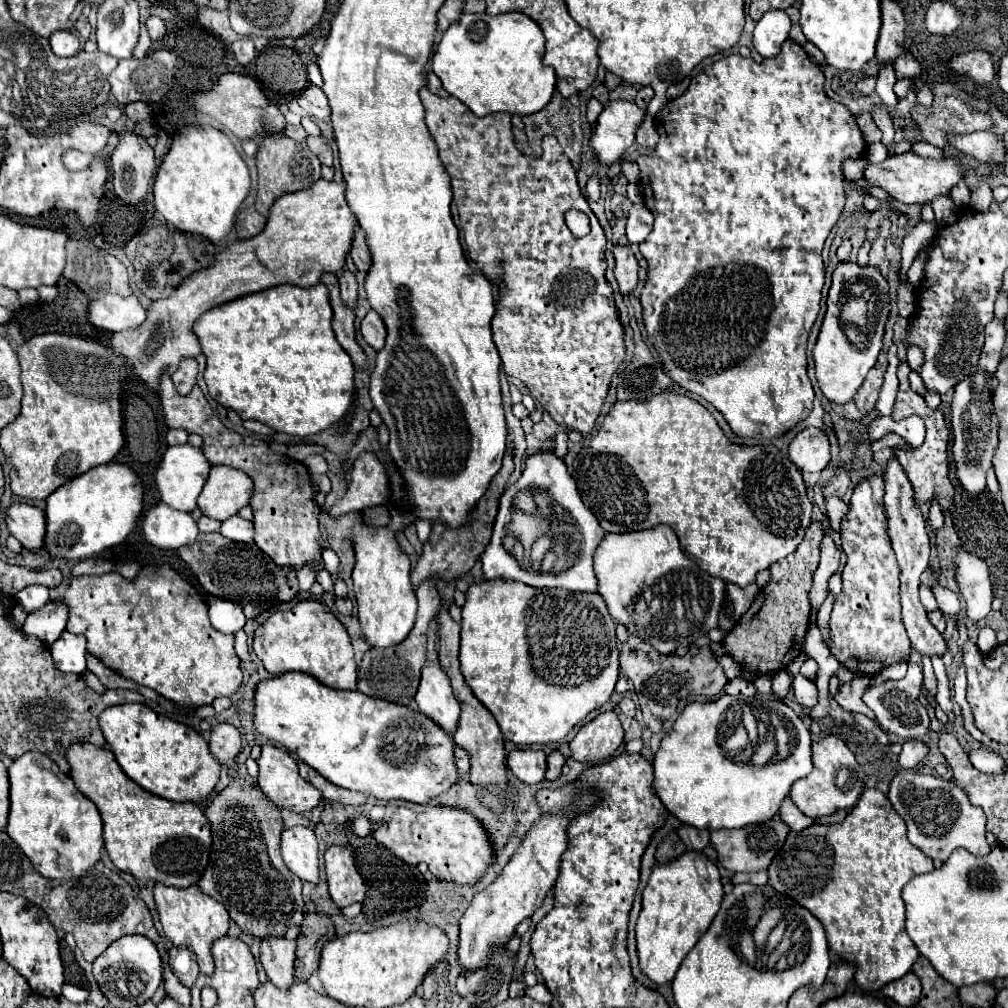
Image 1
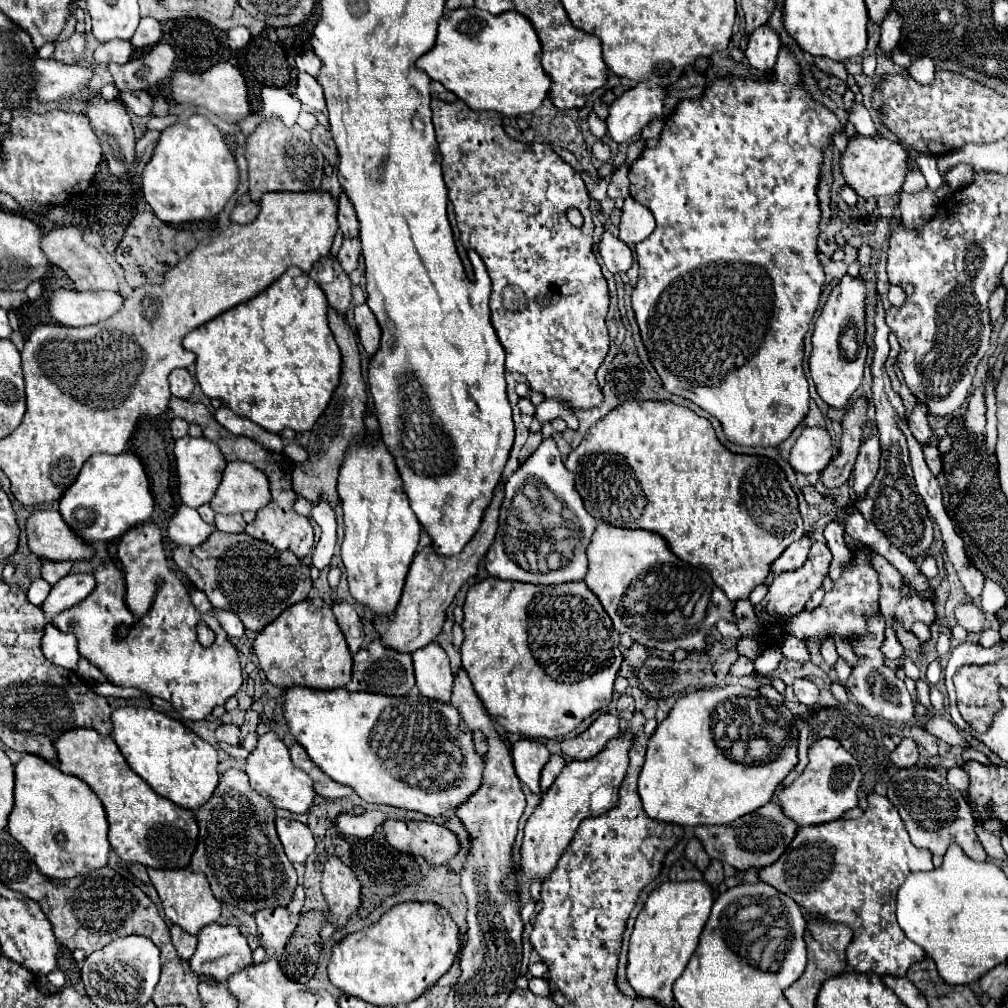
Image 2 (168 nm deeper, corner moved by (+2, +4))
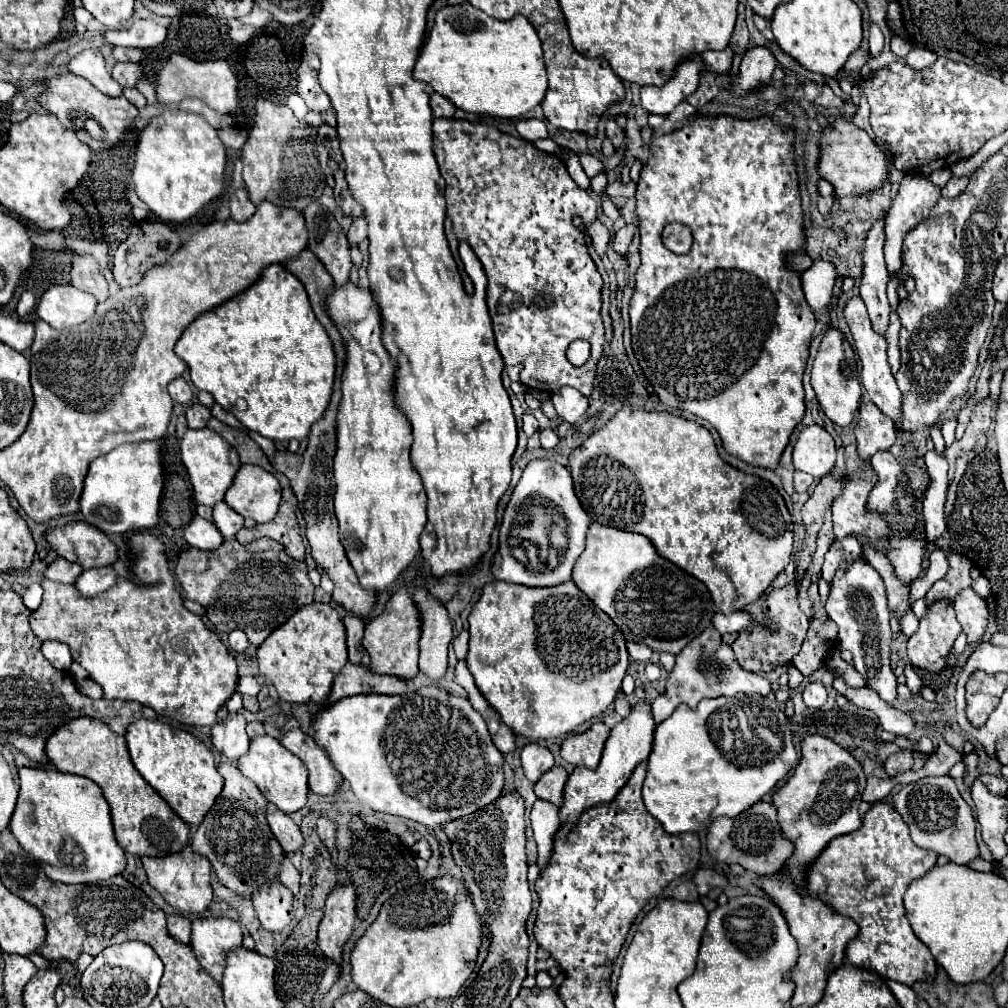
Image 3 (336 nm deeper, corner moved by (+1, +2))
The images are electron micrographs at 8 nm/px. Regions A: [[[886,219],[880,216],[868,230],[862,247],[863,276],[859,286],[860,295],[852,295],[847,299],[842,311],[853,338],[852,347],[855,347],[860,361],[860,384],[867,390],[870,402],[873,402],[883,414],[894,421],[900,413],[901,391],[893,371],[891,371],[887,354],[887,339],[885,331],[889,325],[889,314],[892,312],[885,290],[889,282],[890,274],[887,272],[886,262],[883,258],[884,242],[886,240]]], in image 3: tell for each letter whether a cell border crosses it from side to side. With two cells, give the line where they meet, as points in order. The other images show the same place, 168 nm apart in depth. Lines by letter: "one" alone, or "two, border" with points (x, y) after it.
A: two, border (860, 295), (865, 304), (871, 325), (883, 335)

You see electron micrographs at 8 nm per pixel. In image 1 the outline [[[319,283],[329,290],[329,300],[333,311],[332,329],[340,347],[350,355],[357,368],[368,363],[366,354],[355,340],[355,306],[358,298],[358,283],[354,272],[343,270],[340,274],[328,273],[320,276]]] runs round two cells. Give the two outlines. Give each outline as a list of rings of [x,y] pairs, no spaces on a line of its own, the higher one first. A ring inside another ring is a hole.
[[[343,270],[338,277],[342,301],[348,306],[355,307],[358,298],[358,283],[354,272]]]
[[[325,272],[320,276],[319,283],[324,284],[329,290],[333,311],[332,329],[340,347],[350,355],[355,369],[366,367],[366,354],[355,340],[355,307],[348,306],[342,301],[338,274]]]

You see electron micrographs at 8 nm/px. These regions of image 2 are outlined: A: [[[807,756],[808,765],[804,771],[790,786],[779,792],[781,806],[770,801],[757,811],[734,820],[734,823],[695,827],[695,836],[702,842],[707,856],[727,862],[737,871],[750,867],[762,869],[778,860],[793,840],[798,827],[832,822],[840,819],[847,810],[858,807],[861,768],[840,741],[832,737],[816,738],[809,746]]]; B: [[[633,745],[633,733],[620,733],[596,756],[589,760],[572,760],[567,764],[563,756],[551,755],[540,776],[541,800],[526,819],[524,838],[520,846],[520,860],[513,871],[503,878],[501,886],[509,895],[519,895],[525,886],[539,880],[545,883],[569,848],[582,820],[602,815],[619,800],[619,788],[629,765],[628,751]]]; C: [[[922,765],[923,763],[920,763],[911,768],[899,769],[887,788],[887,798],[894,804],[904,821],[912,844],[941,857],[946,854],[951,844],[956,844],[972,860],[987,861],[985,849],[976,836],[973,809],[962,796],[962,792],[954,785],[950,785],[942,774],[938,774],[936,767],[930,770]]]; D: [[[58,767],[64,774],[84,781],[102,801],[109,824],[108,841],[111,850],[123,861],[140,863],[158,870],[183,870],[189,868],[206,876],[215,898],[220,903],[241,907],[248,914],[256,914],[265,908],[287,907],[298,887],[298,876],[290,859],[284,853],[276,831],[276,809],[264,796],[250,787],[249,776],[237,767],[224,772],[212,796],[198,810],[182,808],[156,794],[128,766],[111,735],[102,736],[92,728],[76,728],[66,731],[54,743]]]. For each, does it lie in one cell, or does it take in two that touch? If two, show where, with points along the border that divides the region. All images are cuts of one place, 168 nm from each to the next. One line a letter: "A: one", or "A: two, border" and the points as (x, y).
A: two, border (781, 806), (781, 810), (799, 826)
B: two, border (566, 763), (551, 784), (542, 792)
C: one
D: two, border (195, 811), (194, 817), (197, 821), (198, 834), (196, 847), (189, 861), (189, 866)

